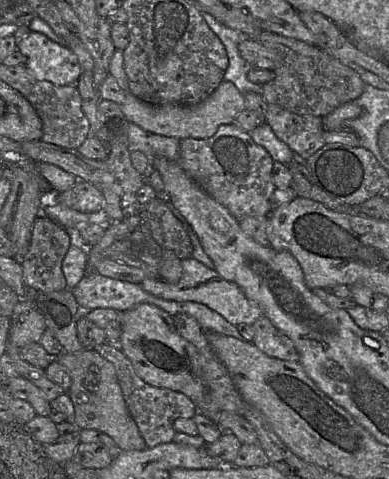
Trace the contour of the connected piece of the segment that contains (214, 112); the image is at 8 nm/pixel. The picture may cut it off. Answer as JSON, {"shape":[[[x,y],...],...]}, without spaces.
{"shape":[[[116,50],[110,62],[110,74],[118,81],[120,87],[127,92],[121,104],[126,119],[142,129],[179,140],[185,138],[207,139],[212,137],[220,125],[233,124],[237,115],[246,109],[245,97],[230,81],[223,80],[213,93],[195,105],[163,104],[153,105],[141,101],[129,91],[128,77],[124,69],[123,50]]]}

